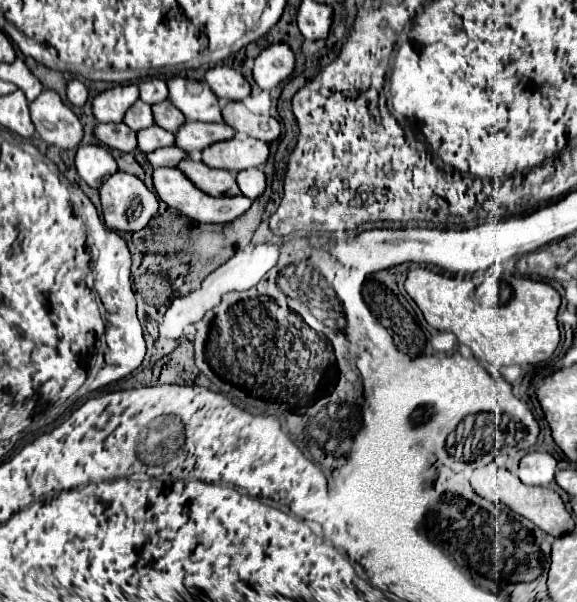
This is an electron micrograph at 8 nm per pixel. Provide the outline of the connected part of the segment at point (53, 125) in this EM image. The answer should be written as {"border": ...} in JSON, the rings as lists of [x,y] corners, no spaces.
{"border":[[[44,90],[34,102],[30,102],[30,116],[36,132],[52,146],[72,150],[78,148],[84,138],[84,128],[78,116],[62,102],[58,92]]]}

